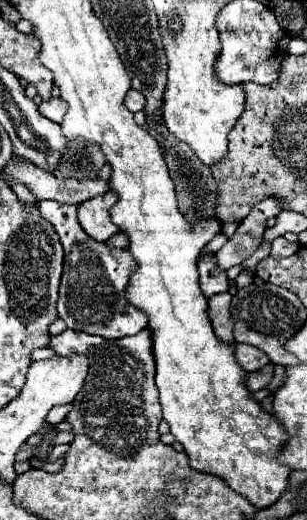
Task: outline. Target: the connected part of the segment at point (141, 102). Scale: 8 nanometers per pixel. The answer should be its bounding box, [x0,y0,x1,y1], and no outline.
[125,90,145,112]

